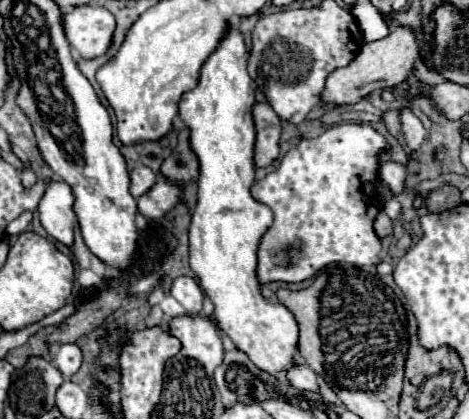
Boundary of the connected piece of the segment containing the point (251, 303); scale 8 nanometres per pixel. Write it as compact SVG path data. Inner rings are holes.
M229 23L227 31L225 31L225 37L221 39L221 43L217 45L217 49L207 57L207 61L203 63L201 71L199 71L199 81L197 81L197 87L183 93L181 95L181 101L179 101L179 117L185 121L185 125L191 129L191 147L193 151L197 153L199 157L199 165L201 165L201 175L199 175L199 197L197 197L197 205L193 209L193 219L191 219L191 229L189 229L189 241L191 241L191 271L197 275L199 279L199 285L201 289L205 291L205 295L213 301L215 305L215 317L219 319L223 331L235 341L237 349L241 349L243 353L247 353L251 357L251 361L259 367L259 369L265 369L269 373L273 373L279 381L285 381L285 371L295 365L295 357L297 357L297 321L295 317L289 313L289 309L285 309L281 303L269 303L261 297L261 285L257 281L257 245L259 245L259 239L263 237L263 233L269 229L269 225L273 223L273 213L267 205L261 205L259 201L255 201L251 197L251 183L253 183L253 175L255 175L255 165L253 165L253 145L255 145L255 125L253 125L253 115L251 115L251 109L253 109L253 103L255 103L255 93L253 93L253 79L249 77L247 73L247 61L249 61L249 51L247 51L247 45L245 45L245 39L241 35L241 31Z

